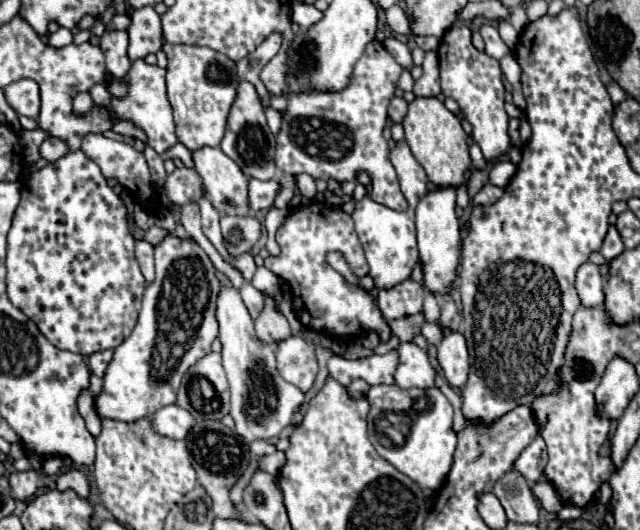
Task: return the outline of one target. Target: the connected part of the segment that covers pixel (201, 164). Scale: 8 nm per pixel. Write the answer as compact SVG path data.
M203 146L201 150L193 150L191 154L195 170L203 178L215 210L235 216L251 214L247 204L249 178L243 176L239 166L219 148Z

